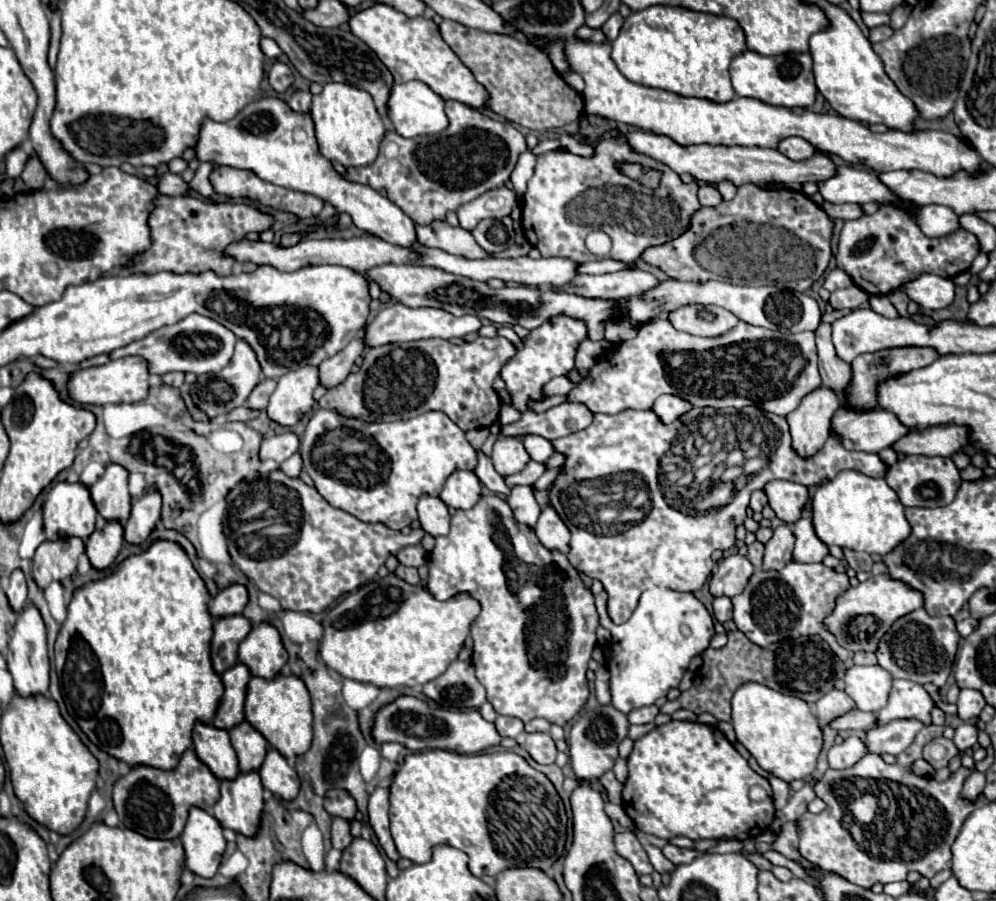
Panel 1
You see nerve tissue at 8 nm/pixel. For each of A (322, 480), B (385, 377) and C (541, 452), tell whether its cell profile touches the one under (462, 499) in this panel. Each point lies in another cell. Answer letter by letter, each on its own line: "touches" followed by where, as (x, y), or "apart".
A: touches (450, 474)
B: apart
C: apart

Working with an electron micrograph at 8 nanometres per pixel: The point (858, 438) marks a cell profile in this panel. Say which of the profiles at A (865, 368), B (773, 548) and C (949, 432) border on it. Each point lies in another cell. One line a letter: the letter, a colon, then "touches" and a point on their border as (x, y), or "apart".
A: touches (860, 409)
B: apart
C: touches (899, 438)

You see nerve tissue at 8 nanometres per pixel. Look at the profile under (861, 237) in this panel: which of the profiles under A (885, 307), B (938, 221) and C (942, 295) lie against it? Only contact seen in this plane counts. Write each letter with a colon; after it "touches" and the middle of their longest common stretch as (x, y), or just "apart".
A: touches (878, 294)
B: touches (927, 234)
C: touches (925, 274)

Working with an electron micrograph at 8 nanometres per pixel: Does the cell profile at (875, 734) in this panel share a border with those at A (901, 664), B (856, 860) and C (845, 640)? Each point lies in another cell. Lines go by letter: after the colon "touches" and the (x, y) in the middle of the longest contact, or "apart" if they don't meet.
A: apart
B: touches (911, 742)
C: apart

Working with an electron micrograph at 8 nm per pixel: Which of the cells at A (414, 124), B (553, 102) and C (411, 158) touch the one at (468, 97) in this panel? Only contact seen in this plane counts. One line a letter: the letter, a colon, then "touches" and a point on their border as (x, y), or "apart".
A: touches (424, 84)
B: touches (464, 65)
C: touches (463, 103)

